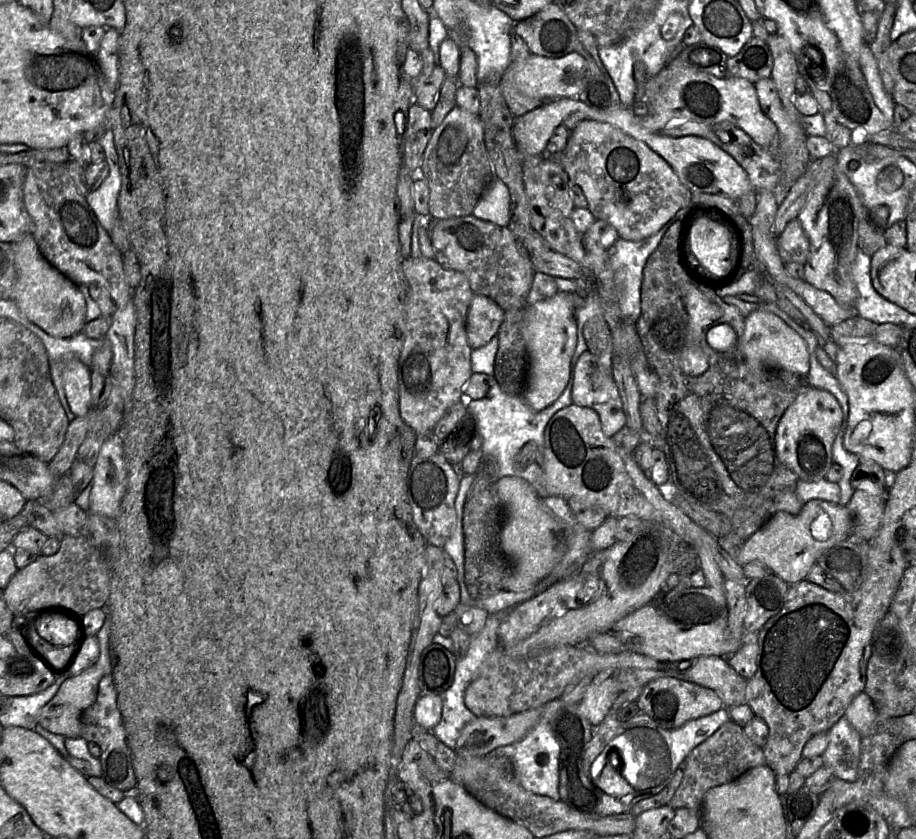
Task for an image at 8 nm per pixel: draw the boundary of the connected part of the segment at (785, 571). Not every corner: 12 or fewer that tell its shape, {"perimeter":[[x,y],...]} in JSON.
{"perimeter":[[847,506],[772,515],[733,558],[792,585],[852,535]]}

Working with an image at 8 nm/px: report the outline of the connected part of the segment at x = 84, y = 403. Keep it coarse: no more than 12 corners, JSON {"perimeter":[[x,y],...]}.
{"perimeter":[[79,359],[63,370],[64,391],[75,417],[92,408],[90,369]]}

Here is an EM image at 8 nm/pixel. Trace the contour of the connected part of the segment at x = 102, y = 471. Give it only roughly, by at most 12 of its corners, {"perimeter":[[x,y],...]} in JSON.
{"perimeter":[[117,434],[93,466],[88,513],[115,519],[127,487]]}

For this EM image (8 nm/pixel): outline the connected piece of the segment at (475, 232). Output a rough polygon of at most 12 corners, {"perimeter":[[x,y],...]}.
{"perimeter":[[429,219],[435,260],[524,309],[535,270],[507,226]]}

